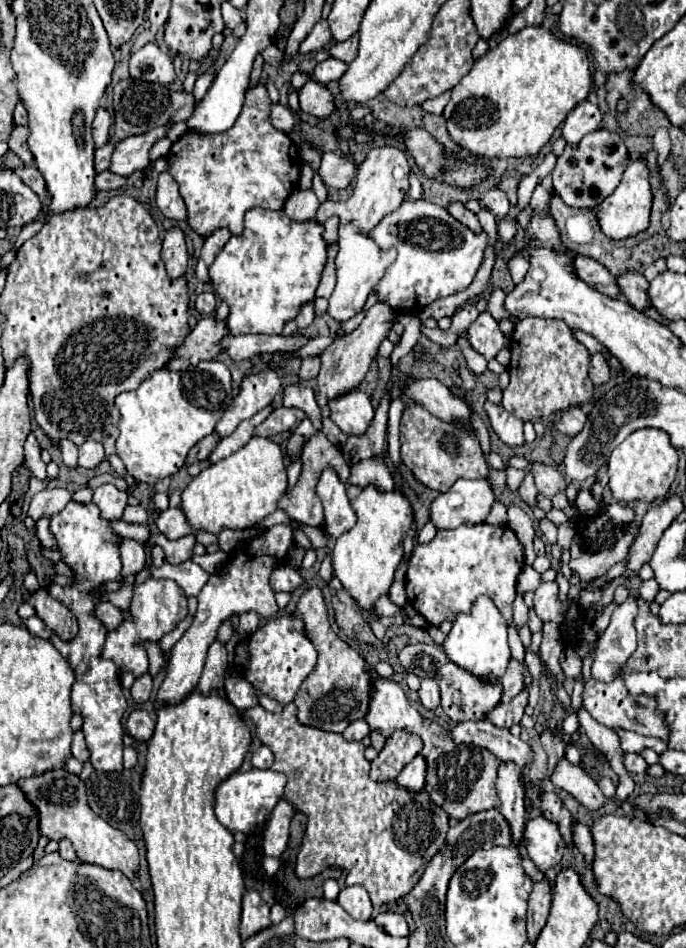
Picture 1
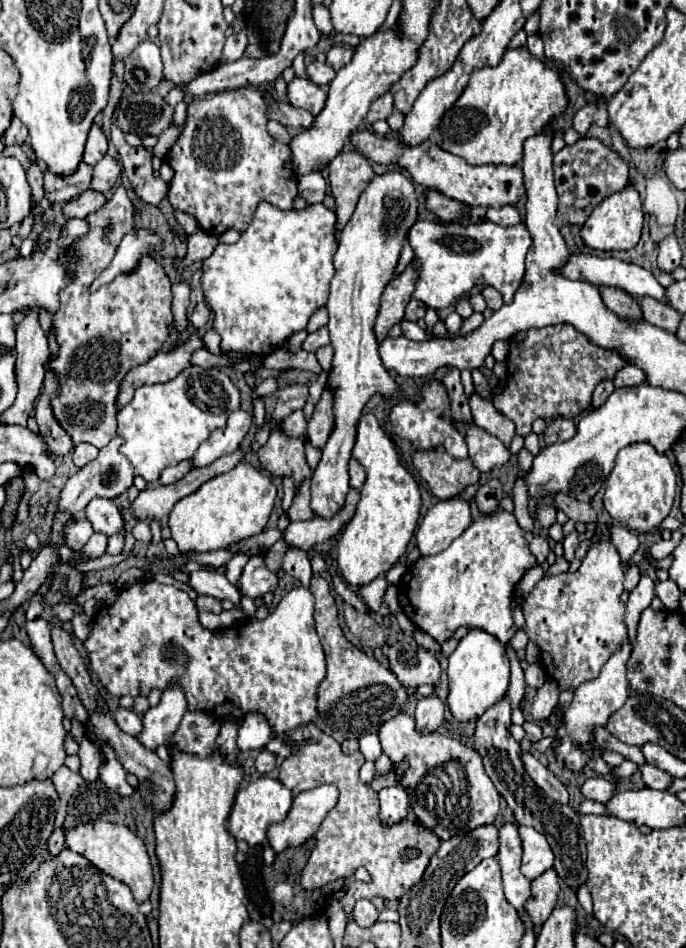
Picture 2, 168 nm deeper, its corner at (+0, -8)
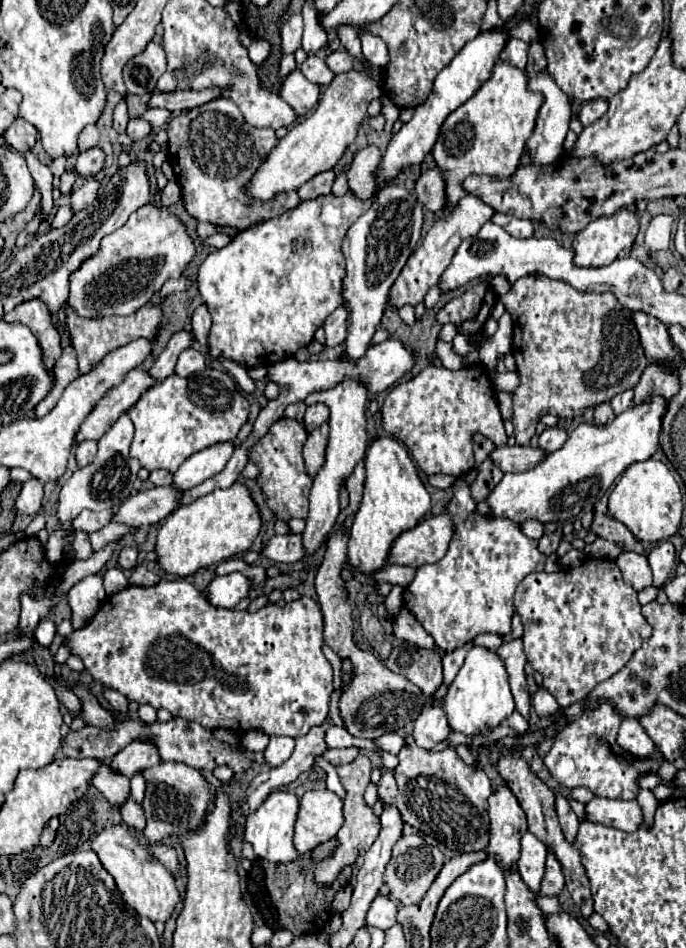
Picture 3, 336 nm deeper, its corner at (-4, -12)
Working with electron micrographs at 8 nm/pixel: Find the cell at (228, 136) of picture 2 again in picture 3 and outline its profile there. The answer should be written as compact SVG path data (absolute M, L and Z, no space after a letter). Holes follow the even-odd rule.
M219 97L201 107L185 111L167 123L167 131L167 159L181 185L181 201L185 211L193 219L245 231L259 221L277 217L301 203L295 191L277 193L271 201L259 201L247 193L251 177L257 173L259 165L269 157L271 149L275 149L279 141L273 129L251 127L231 99Z

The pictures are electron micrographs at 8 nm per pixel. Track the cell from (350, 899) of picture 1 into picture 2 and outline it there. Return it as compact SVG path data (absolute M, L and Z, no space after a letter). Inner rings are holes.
M359 899L353 909L353 915L355 915L355 921L359 927L371 927L377 921L379 911L369 899Z

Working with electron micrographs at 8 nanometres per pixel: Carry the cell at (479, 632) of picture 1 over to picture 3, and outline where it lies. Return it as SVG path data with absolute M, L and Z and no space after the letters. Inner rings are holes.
M471 647L461 671L451 683L443 709L449 719L449 727L453 731L461 731L465 735L475 735L479 731L497 727L503 719L507 719L515 711L513 695L509 689L509 673L505 669L503 659L485 647Z

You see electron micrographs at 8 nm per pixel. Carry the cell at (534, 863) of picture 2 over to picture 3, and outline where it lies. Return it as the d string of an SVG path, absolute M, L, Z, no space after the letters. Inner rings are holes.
M527 831L521 837L521 857L517 861L517 869L523 881L529 885L529 889L535 893L541 887L541 879L545 873L545 859L547 859L547 847L533 833Z

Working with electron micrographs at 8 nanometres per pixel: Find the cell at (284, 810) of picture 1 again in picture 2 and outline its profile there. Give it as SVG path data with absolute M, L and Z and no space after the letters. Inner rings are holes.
M321 785L309 791L301 791L293 799L293 807L285 821L269 827L269 843L275 853L287 847L299 847L309 841L321 827L327 813L335 807L339 791L335 785Z

